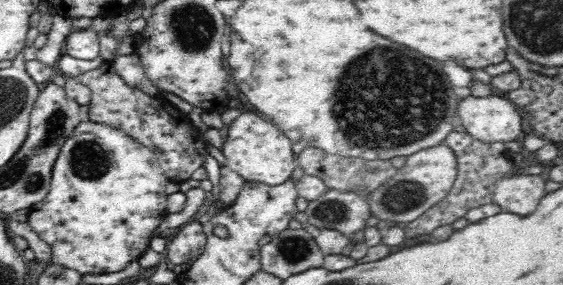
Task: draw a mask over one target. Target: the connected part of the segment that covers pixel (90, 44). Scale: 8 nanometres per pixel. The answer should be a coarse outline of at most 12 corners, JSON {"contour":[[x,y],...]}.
{"contour":[[96,17],[90,27],[72,31],[65,40],[66,54],[94,60],[98,36],[110,19]]}

